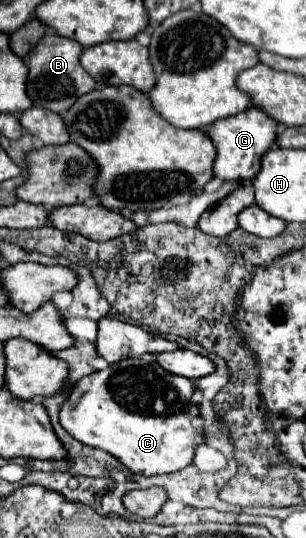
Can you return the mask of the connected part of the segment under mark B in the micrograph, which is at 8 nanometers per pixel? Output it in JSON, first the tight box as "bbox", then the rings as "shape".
{"bbox":[27,33,95,113],"shape":[[[45,33],[43,39],[35,45],[31,55],[27,55],[27,95],[33,101],[35,107],[45,107],[55,113],[65,113],[67,107],[71,107],[81,95],[89,93],[95,89],[95,81],[79,63],[81,55],[81,45],[77,41],[59,37],[55,33]]]}

